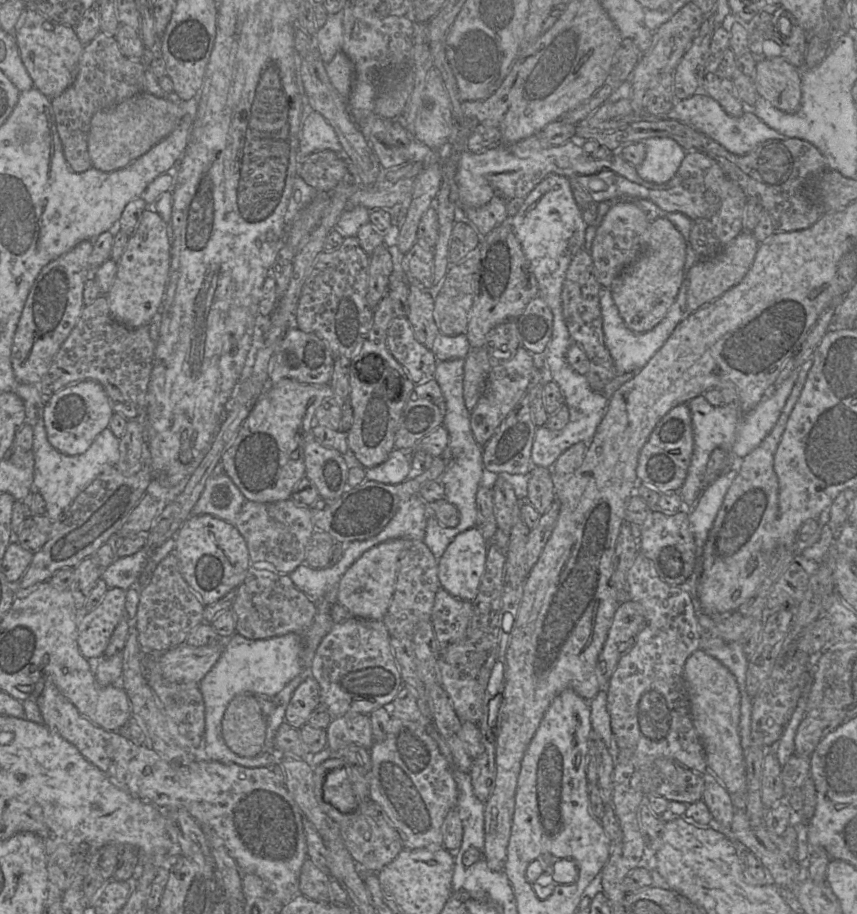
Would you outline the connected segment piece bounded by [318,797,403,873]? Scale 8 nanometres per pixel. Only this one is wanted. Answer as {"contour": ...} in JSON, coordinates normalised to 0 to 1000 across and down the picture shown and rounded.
{"contour":[[[379,872],[372,874],[371,879],[376,886],[394,900],[404,928],[425,954],[442,954],[469,931],[470,925],[466,911],[454,898],[448,886],[433,873],[419,877],[408,889],[398,889],[384,880]]]}

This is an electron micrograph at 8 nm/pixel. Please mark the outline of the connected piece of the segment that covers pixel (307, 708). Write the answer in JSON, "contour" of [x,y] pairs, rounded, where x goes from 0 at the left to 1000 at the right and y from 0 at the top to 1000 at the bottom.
{"contour":[[[361,739],[343,756],[333,778],[333,789],[350,798],[359,790],[359,786],[373,768],[373,751]]]}

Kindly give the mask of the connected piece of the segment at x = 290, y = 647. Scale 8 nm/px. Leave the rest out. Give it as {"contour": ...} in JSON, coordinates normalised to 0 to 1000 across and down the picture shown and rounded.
{"contour":[[[393,641],[370,659],[370,668],[363,685],[354,695],[338,691],[310,699],[293,700],[274,691],[264,700],[261,712],[240,740],[232,747],[239,771],[239,801],[236,827],[259,835],[273,835],[284,839],[319,839],[327,835],[322,821],[308,821],[295,829],[281,828],[270,822],[259,804],[259,787],[273,763],[294,758],[319,763],[341,743],[363,731],[369,711],[376,699],[384,693],[390,681],[385,667],[392,656]]]}

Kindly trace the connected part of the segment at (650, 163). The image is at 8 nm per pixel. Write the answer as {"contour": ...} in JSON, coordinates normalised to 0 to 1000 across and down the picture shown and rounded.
{"contour":[[[762,150],[751,154],[751,176],[741,183],[753,198],[771,202],[784,196],[793,183],[802,165],[779,150]]]}

